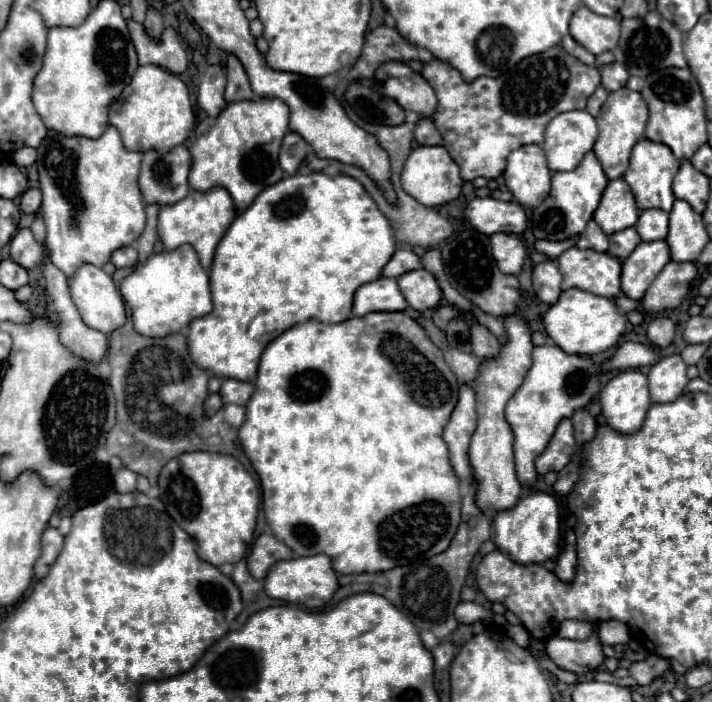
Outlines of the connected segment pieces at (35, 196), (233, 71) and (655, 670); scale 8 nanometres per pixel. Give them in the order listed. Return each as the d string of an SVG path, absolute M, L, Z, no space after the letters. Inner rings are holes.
M29 188L21 196L21 210L25 214L37 214L39 206L41 206L41 190L39 188Z
M229 54L227 56L227 88L225 88L225 100L227 102L237 102L243 98L255 98L245 68L239 62L237 56Z
M649 654L645 660L633 662L633 664L629 666L629 676L631 676L639 686L647 686L647 684L653 682L653 678L657 678L659 674L663 674L667 668L669 668L669 662L667 662L667 660Z

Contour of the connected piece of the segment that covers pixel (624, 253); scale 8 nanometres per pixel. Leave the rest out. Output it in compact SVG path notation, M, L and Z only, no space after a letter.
M627 228L627 230L621 230L621 232L615 232L609 236L609 254L619 258L619 260L625 260L633 250L635 246L641 242L639 234L635 228Z

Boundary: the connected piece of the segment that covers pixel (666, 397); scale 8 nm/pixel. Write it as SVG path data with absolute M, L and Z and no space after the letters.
M665 356L649 370L651 402L673 402L679 398L689 382L687 366L681 356Z

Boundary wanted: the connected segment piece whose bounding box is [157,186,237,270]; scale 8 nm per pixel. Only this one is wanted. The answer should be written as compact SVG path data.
M213 186L205 192L191 190L187 194L187 198L183 198L175 204L169 204L169 206L161 206L159 218L157 218L159 220L157 234L167 250L175 250L183 244L193 244L195 252L199 254L201 266L205 270L209 270L211 258L215 254L215 246L219 244L219 238L223 238L223 234L227 232L227 226L233 222L235 214L237 214L237 210L235 210L233 198L229 196L229 192L223 186Z

